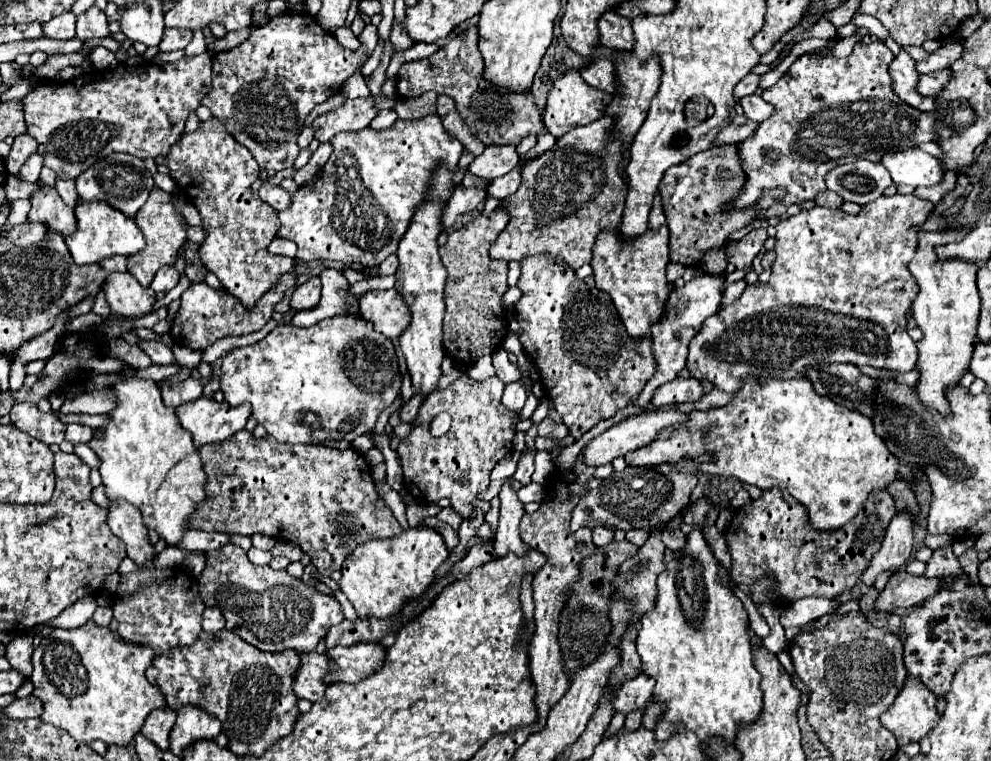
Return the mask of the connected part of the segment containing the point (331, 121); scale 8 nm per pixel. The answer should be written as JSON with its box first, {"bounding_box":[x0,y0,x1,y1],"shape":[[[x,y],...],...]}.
{"bounding_box":[314,97,378,143],"shape":[[[360,97],[346,101],[340,109],[328,111],[314,119],[314,139],[320,143],[330,141],[340,131],[360,131],[372,123],[372,119],[378,115],[374,97]]]}

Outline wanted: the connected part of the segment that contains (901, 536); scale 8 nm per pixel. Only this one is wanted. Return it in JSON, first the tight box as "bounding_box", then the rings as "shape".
{"bounding_box":[862,511,914,585],"shape":[[[898,511],[886,531],[882,547],[874,553],[868,569],[862,573],[862,581],[872,585],[874,579],[884,569],[902,569],[912,553],[912,529],[914,529],[914,515],[910,511]]]}

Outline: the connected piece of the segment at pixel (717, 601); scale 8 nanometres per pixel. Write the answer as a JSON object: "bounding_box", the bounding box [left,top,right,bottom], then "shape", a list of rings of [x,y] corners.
{"bounding_box":[636,525,762,743],"shape":[[[700,525],[692,527],[686,535],[686,545],[674,553],[670,563],[666,563],[656,589],[658,595],[654,609],[644,613],[640,619],[636,651],[642,657],[644,673],[656,679],[656,703],[664,703],[668,707],[668,713],[656,725],[658,741],[668,739],[670,733],[674,733],[674,723],[680,721],[688,731],[694,731],[700,741],[708,737],[724,737],[734,743],[738,725],[756,721],[762,711],[762,675],[752,665],[748,613],[742,601],[718,579],[718,559],[706,543]]]}

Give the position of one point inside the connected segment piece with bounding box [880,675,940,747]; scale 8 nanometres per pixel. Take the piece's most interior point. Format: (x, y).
(913, 713)

